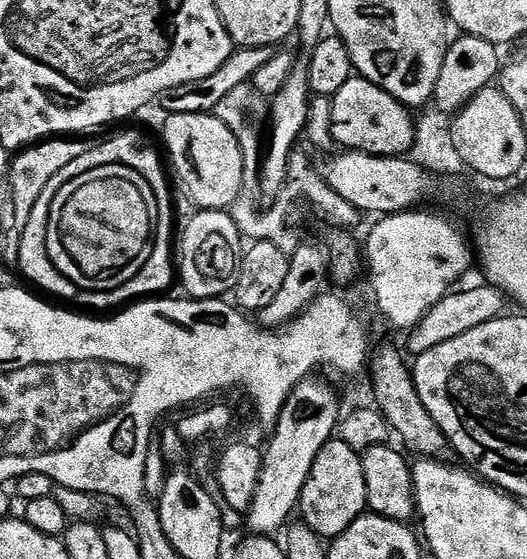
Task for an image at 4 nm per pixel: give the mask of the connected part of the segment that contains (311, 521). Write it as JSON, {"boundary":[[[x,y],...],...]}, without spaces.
{"boundary":[[[333,438],[322,446],[322,450],[318,450],[318,458],[314,458],[314,466],[310,466],[306,486],[302,486],[299,515],[304,515],[301,516],[303,523],[317,536],[335,538],[341,536],[359,516],[365,515],[367,508],[368,495],[361,453],[346,446],[346,442],[339,438]]]}

